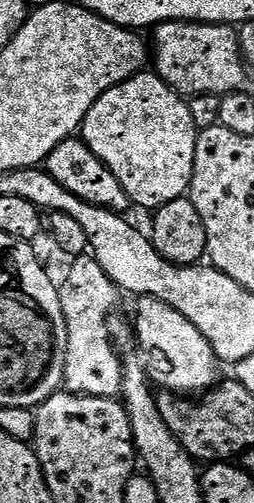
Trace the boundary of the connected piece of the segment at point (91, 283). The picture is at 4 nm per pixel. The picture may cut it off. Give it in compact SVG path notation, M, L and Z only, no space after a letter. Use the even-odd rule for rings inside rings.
M84 255L75 258L68 281L59 287L61 311L65 315L67 328L67 358L65 359L65 375L63 385L66 392L80 393L83 397L113 397L118 398L123 391L124 358L111 340L111 318L119 305L121 290L113 283L113 279L95 261L94 256Z

